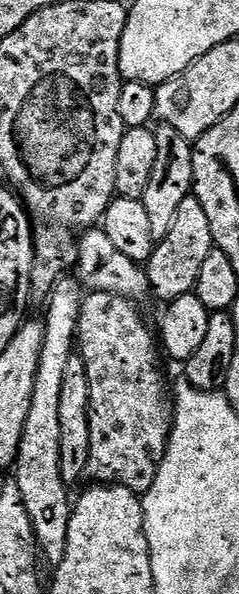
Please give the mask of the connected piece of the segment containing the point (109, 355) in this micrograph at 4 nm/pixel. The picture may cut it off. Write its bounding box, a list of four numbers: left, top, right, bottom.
[76,292,172,494]

